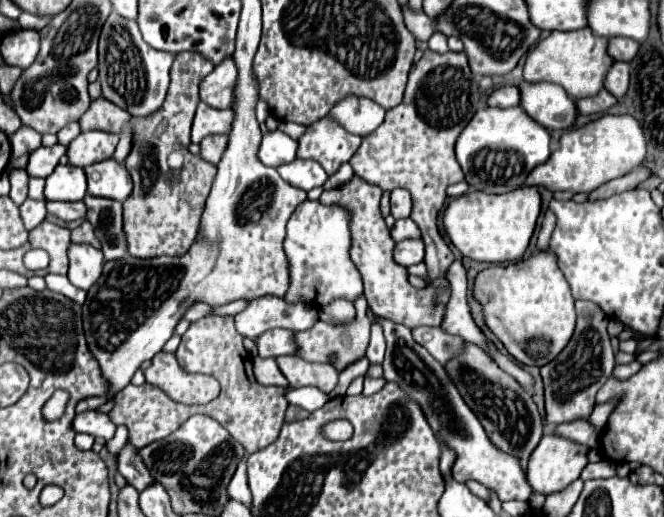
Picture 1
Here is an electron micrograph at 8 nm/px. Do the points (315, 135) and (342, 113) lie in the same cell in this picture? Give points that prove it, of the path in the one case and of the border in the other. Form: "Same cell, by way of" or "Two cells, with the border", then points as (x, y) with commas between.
Two cells, with the border (328, 115), (342, 126), (343, 129), (363, 137)

